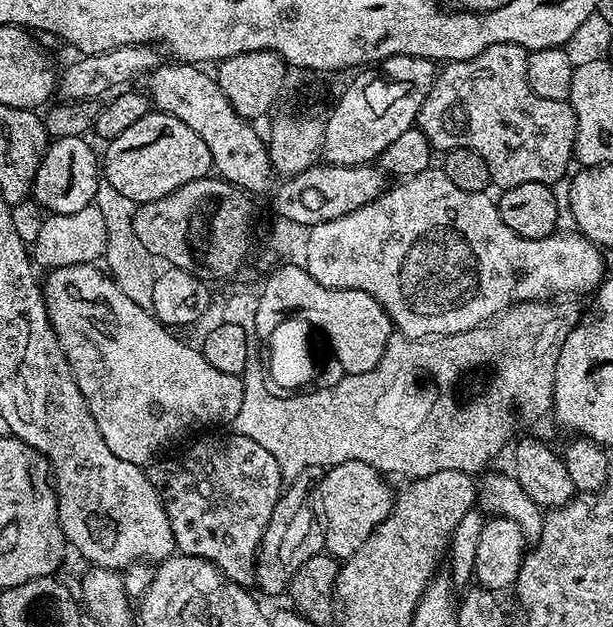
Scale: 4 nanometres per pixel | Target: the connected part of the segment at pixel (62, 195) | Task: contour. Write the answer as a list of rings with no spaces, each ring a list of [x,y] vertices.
[[[85,137],[55,138],[47,145],[44,160],[36,172],[32,197],[43,211],[50,214],[80,212],[80,208],[95,205],[100,181],[100,154],[86,143]]]

